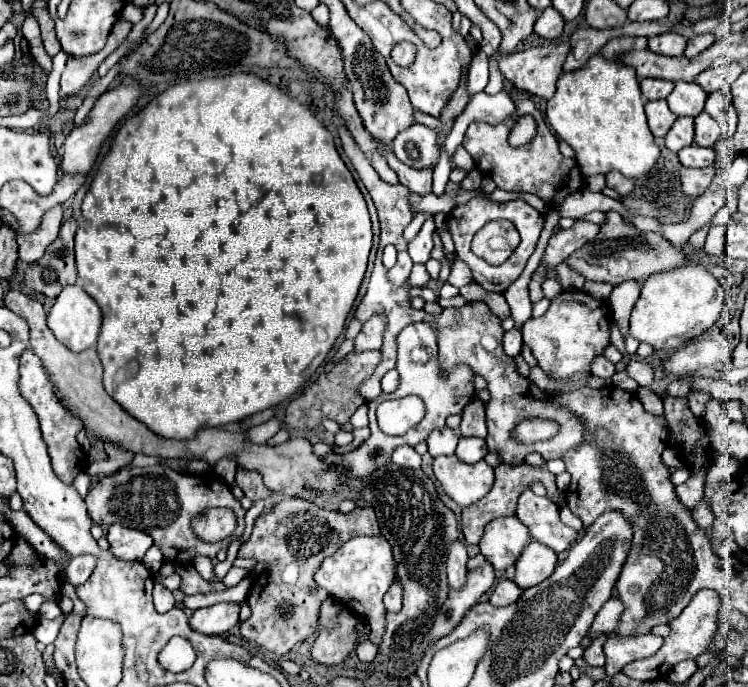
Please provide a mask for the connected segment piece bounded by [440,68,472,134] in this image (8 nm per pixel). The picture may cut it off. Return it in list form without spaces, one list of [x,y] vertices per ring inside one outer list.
[[[464,68],[464,72],[462,72],[462,82],[460,82],[460,86],[458,86],[458,90],[454,92],[454,96],[452,96],[452,100],[448,102],[448,106],[444,108],[444,112],[442,112],[442,116],[440,116],[440,120],[442,120],[442,124],[444,124],[444,130],[446,130],[446,134],[450,132],[450,128],[452,128],[452,122],[454,122],[454,118],[466,108],[466,104],[470,102],[470,92],[466,90],[466,84],[468,84],[468,68]]]

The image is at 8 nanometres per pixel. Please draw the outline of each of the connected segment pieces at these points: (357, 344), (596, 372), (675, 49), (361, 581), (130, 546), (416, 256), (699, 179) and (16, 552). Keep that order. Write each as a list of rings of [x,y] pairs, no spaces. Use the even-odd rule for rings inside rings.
[[[374,316],[370,318],[358,336],[354,338],[354,352],[366,352],[366,350],[380,350],[382,346],[382,330],[384,330],[384,318]]]
[[[594,358],[592,364],[590,364],[590,372],[592,376],[598,376],[598,378],[610,378],[614,374],[614,364],[606,358]]]
[[[666,32],[660,36],[648,38],[648,50],[656,54],[666,54],[666,56],[682,56],[686,48],[686,38],[676,34],[676,32]]]
[[[358,536],[342,544],[330,558],[326,558],[320,570],[314,574],[318,586],[326,588],[330,596],[334,596],[340,604],[352,608],[364,620],[368,620],[372,634],[370,640],[378,646],[384,632],[384,614],[386,608],[382,604],[384,594],[388,592],[394,580],[394,558],[392,548],[384,536]]]
[[[112,524],[106,538],[110,542],[110,552],[120,560],[142,560],[146,550],[152,546],[152,540],[146,532],[138,532],[122,524]]]
[[[426,218],[422,230],[418,232],[418,236],[409,242],[408,253],[414,264],[426,264],[430,258],[430,250],[432,250],[432,234],[434,234],[434,218]]]
[[[680,168],[682,192],[692,198],[706,192],[712,178],[714,178],[714,168]]]
[[[20,538],[20,540],[16,542],[16,546],[12,548],[12,552],[10,552],[10,556],[8,556],[10,564],[24,564],[24,562],[34,560],[34,558],[36,558],[36,552],[30,548],[30,544],[26,544],[24,538]]]

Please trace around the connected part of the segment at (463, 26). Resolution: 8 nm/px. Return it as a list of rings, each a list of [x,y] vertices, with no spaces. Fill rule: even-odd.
[[[454,12],[452,14],[452,20],[454,20],[454,30],[460,32],[462,36],[466,36],[468,30],[470,30],[470,26],[472,26],[472,22],[466,16],[460,14],[460,12]]]

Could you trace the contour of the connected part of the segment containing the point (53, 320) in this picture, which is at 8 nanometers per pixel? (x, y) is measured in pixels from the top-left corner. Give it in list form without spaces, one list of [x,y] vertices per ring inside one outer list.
[[[78,284],[66,286],[56,298],[50,314],[48,326],[54,336],[72,352],[82,352],[96,344],[102,314],[92,296]]]

